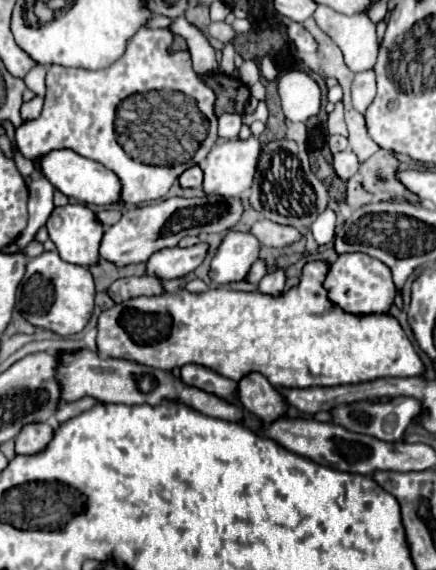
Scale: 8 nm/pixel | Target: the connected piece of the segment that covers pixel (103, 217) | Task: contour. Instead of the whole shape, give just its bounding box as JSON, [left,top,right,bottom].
[97,209,121,227]

